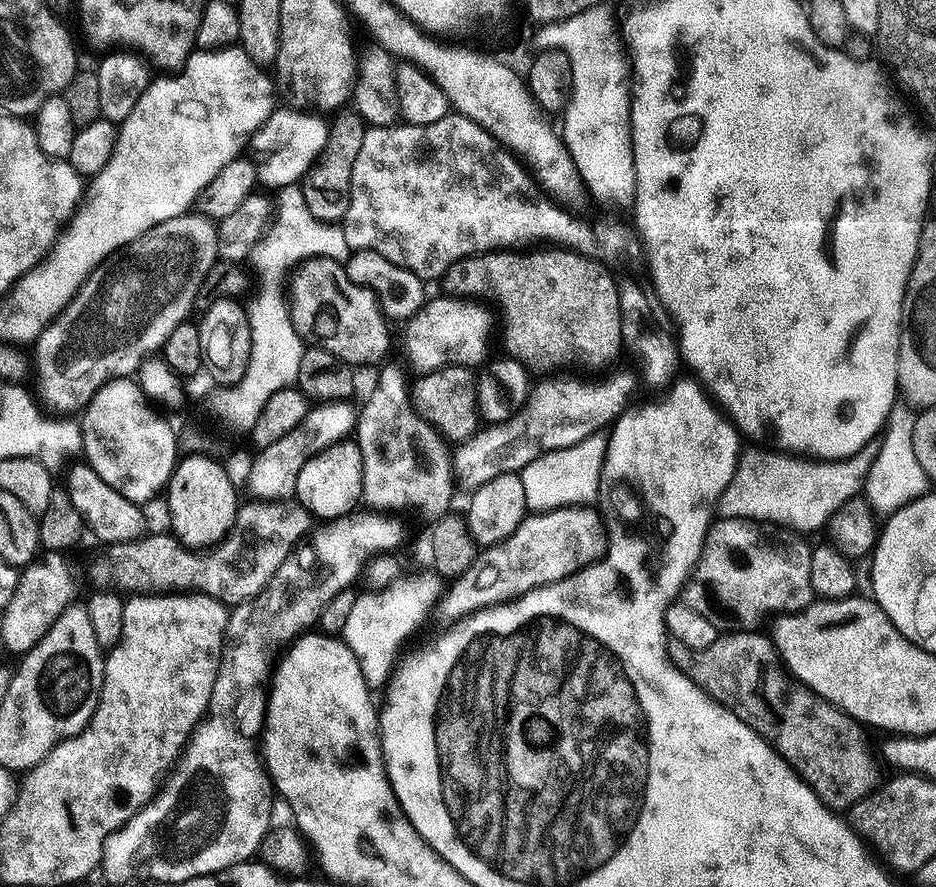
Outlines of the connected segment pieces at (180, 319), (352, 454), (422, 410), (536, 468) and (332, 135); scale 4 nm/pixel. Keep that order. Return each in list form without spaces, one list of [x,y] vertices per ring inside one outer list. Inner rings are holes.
[[[185,214],[183,216],[175,216],[174,218],[170,218],[166,222],[162,222],[161,224],[159,224],[158,226],[154,226],[150,230],[146,230],[146,234],[142,234],[134,242],[130,242],[129,244],[127,244],[125,248],[119,248],[118,251],[114,253],[114,255],[106,257],[106,259],[102,261],[102,263],[99,264],[99,266],[95,268],[95,270],[93,270],[92,273],[90,273],[90,275],[88,275],[88,277],[86,278],[86,282],[74,294],[74,298],[72,299],[72,301],[69,302],[68,305],[66,305],[65,308],[62,309],[56,315],[55,320],[53,320],[51,324],[48,324],[46,326],[46,330],[42,333],[42,335],[39,336],[39,338],[37,338],[36,341],[34,341],[34,349],[36,348],[36,390],[34,388],[34,392],[35,395],[38,397],[39,403],[43,405],[45,409],[53,408],[53,410],[56,411],[53,413],[56,414],[76,414],[79,413],[81,410],[87,408],[89,402],[92,401],[92,399],[94,398],[94,394],[97,392],[97,390],[99,390],[100,387],[104,385],[106,381],[119,380],[121,378],[131,377],[133,373],[135,373],[137,369],[139,369],[140,364],[146,358],[146,354],[151,353],[153,349],[155,349],[152,347],[154,347],[155,344],[156,347],[163,346],[163,344],[166,342],[166,338],[170,338],[170,334],[173,332],[174,326],[178,326],[179,324],[185,323],[185,321],[187,321],[189,317],[191,317],[188,315],[190,315],[192,312],[192,303],[195,302],[196,295],[199,294],[200,288],[202,292],[202,285],[208,279],[208,272],[212,268],[212,265],[217,263],[218,260],[218,253],[216,250],[216,224],[213,223],[213,221],[209,220],[208,217],[203,214],[195,214],[196,216],[192,216],[192,215],[193,214]]]
[[[349,438],[331,444],[302,466],[294,496],[317,521],[327,522],[353,511],[361,503],[363,494],[362,454],[355,439]]]
[[[448,364],[445,368],[417,375],[415,379],[410,384],[412,408],[427,424],[433,424],[445,441],[469,440],[477,432],[481,418],[476,411],[476,377],[473,369],[462,364]]]
[[[595,435],[588,437],[580,444],[576,444],[573,448],[554,450],[534,458],[534,462],[530,462],[518,474],[526,492],[528,512],[539,514],[542,512],[552,512],[556,508],[591,505],[597,499],[600,491],[600,469],[597,465],[604,459],[604,446],[605,441],[599,435]]]
[[[340,110],[331,117],[328,126],[326,144],[317,154],[317,158],[308,167],[304,175],[302,187],[306,206],[310,206],[310,212],[319,220],[329,222],[343,221],[346,210],[350,206],[350,178],[354,174],[354,158],[358,158],[358,150],[362,147],[365,123],[354,110]]]

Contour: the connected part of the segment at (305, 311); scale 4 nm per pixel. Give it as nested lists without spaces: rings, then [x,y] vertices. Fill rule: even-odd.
[[[311,256],[308,260],[300,261],[291,269],[290,279],[286,284],[286,296],[288,316],[294,322],[294,330],[298,330],[300,339],[311,347],[330,350],[334,358],[349,366],[376,363],[379,365],[385,359],[383,356],[388,352],[389,321],[376,303],[376,295],[369,288],[363,288],[348,280],[341,261],[331,260],[325,256]]]

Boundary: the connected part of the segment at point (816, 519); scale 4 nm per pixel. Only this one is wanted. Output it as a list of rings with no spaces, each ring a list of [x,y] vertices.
[[[752,446],[752,449],[741,451],[738,457],[736,473],[732,475],[732,480],[724,487],[724,492],[721,493],[718,501],[719,515],[724,518],[739,518],[741,520],[750,520],[753,522],[761,522],[765,520],[768,524],[781,524],[784,528],[793,528],[796,532],[812,532],[815,528],[820,529],[828,522],[831,515],[839,510],[848,500],[853,499],[861,491],[864,475],[868,473],[868,467],[871,464],[871,457],[867,451],[858,452],[855,456],[848,457],[847,460],[829,460],[821,462],[815,458],[799,458],[794,454],[781,454],[779,451],[771,450],[772,452],[763,452],[763,447]]]

